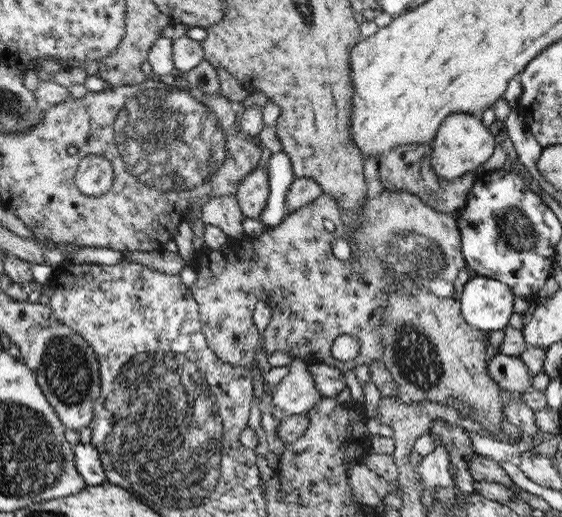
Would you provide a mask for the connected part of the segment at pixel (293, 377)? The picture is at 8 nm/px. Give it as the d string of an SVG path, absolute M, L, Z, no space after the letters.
M294 360L289 366L289 373L271 393L274 406L283 410L286 417L309 412L324 398L309 373L309 362Z

